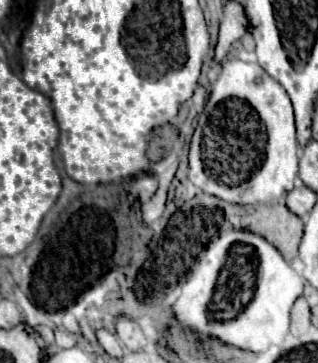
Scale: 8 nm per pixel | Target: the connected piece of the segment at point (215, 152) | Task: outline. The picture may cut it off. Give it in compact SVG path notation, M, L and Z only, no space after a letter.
M228 60L212 86L206 108L200 114L198 126L194 130L190 142L190 170L188 180L198 186L202 192L222 198L230 204L268 204L272 200L280 200L294 188L294 178L300 170L296 128L294 128L294 112L292 102L286 90L268 76L258 64L246 64L242 60Z

